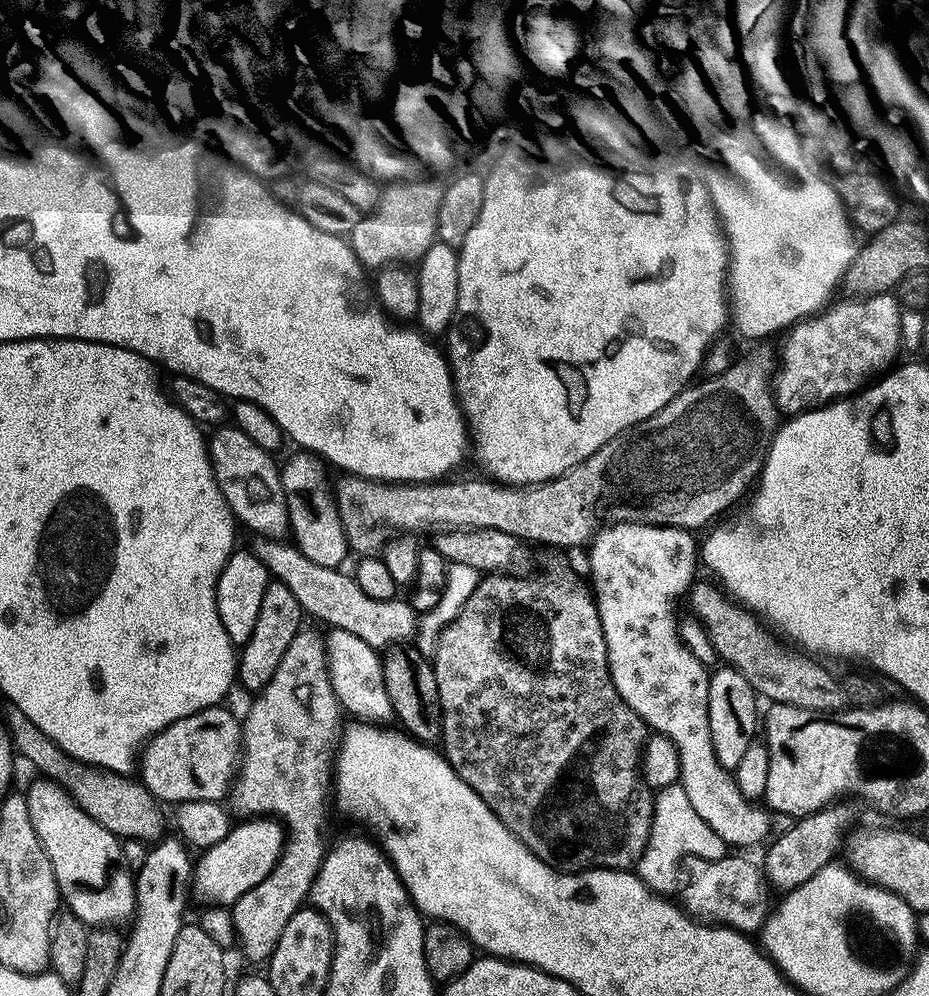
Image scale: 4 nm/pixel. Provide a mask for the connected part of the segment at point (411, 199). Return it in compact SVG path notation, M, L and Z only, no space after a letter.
M410 178L385 185L376 209L363 215L349 233L349 244L365 269L379 270L392 263L418 262L437 241L438 209L444 193L443 183L420 179Z

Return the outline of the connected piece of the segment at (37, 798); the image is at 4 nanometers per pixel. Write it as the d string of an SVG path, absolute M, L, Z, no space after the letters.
M45 778L36 781L26 791L30 822L34 826L34 834L42 842L46 854L50 858L50 866L54 870L54 878L58 882L60 899L87 926L120 926L120 923L131 921L136 911L136 885L134 876L124 863L122 840L110 830L104 829L94 818L87 816L79 805L60 784Z

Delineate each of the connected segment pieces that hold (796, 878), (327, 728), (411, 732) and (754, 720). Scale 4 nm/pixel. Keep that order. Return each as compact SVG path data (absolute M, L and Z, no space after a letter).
M833 802L826 808L811 812L808 816L799 817L793 823L796 824L793 828L786 829L776 841L773 839L767 845L769 848L764 860L762 859L762 871L765 881L773 889L776 887L777 893L792 892L798 886L802 886L802 882L810 882L810 878L814 878L818 870L822 870L837 859L836 850L839 846L841 849L843 840L849 835L848 827L852 824L851 806L840 803L844 802Z
M308 626L301 627L300 632L294 634L294 642L290 642L290 647L286 649L286 654L282 654L282 662L278 662L278 670L274 670L274 678L270 678L270 682L266 682L266 686L255 693L253 700L256 701L249 706L248 713L242 716L242 751L239 755L235 779L231 783L230 800L232 798L232 806L230 805L230 808L233 813L236 811L238 814L237 817L240 818L275 818L283 823L286 833L283 854L280 856L280 861L276 864L274 870L258 886L254 886L254 890L242 894L242 898L238 898L235 904L231 905L230 911L232 925L238 937L238 944L239 947L244 947L245 958L264 962L272 955L274 946L278 942L278 938L282 934L286 922L290 922L292 915L309 899L312 883L316 880L316 876L320 872L321 863L324 861L328 849L326 843L324 844L323 832L326 828L326 820L328 818L328 804L330 808L330 785L334 780L334 757L342 735L342 723L340 724L342 709L338 698L334 694L334 686L330 682L328 655L324 649L324 636L321 633L316 633L314 629L308 628Z
M396 643L383 653L382 659L386 694L390 698L393 717L397 721L400 719L399 727L413 740L435 745L442 737L442 710L438 698L438 678L429 657L422 655L415 646Z
M720 666L708 678L708 717L710 718L710 742L714 742L714 754L723 768L735 770L738 762L750 750L758 736L758 695L740 671L731 666Z

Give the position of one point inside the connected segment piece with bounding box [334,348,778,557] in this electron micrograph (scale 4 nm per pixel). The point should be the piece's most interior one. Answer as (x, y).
(691, 460)

